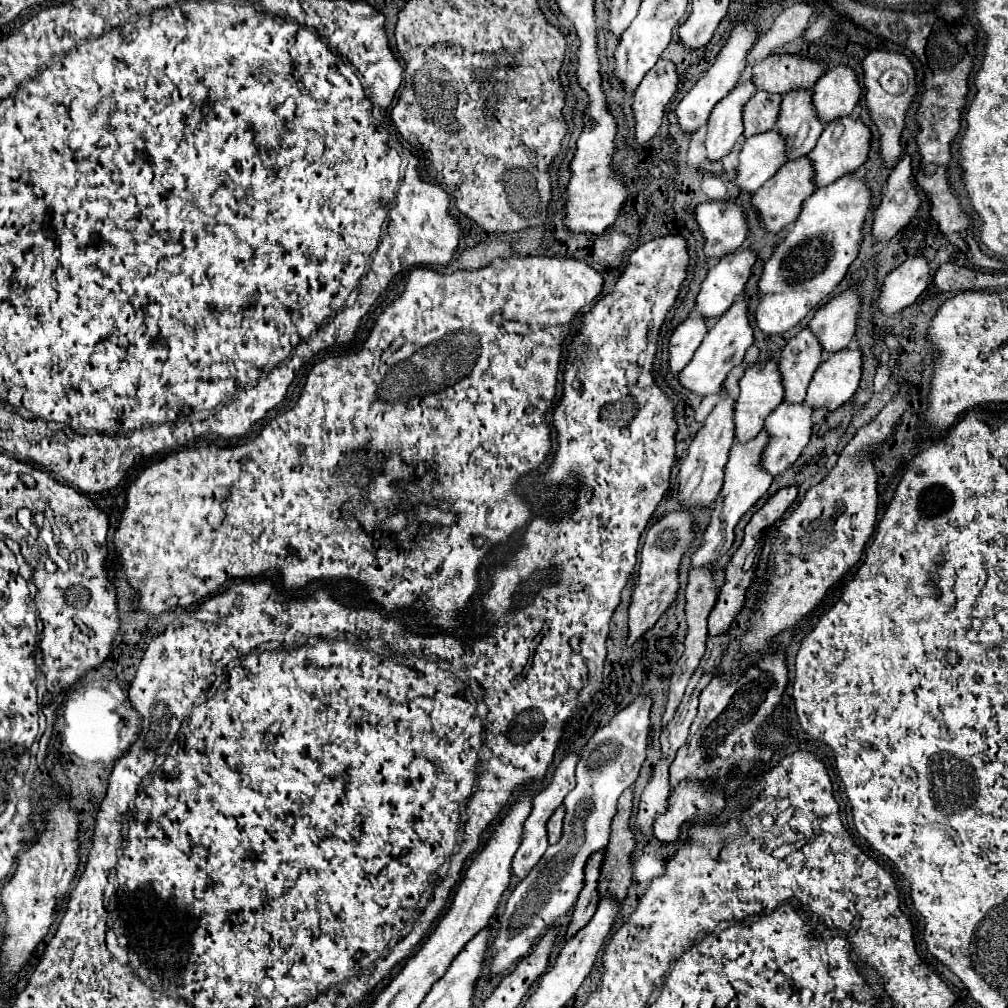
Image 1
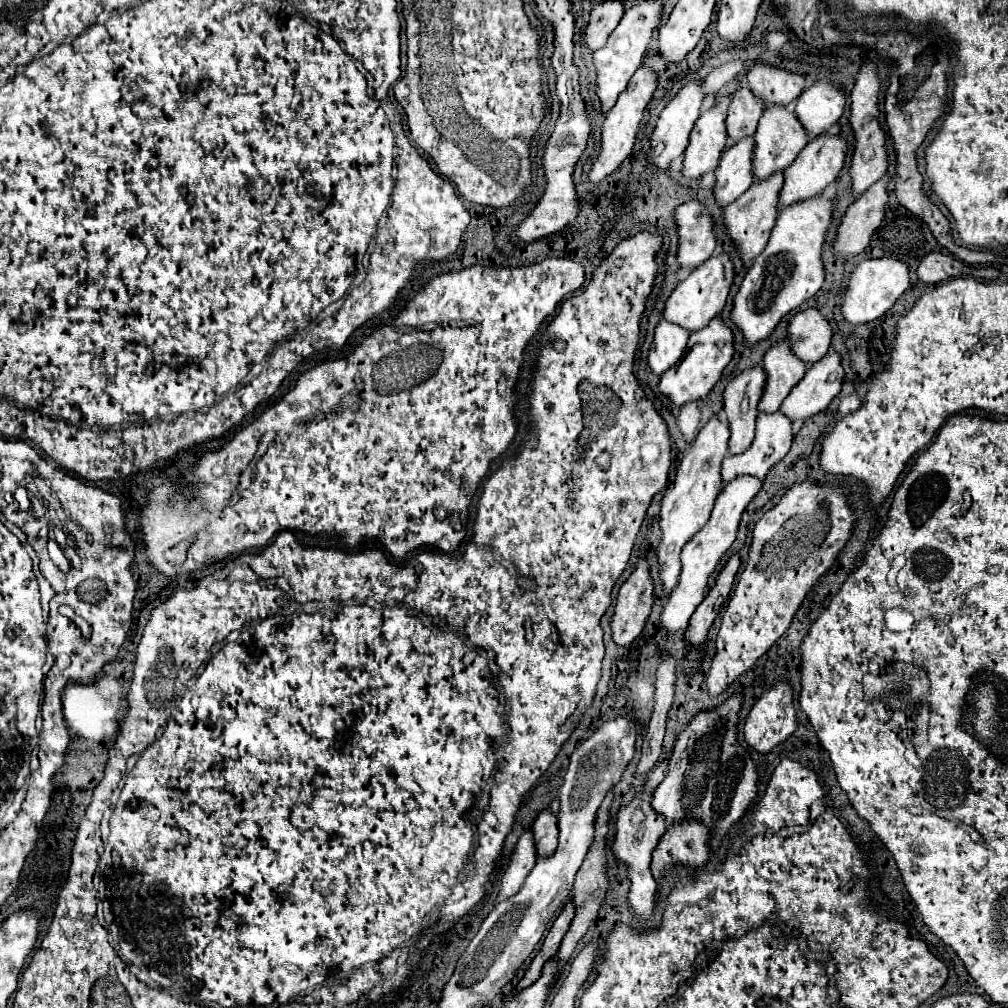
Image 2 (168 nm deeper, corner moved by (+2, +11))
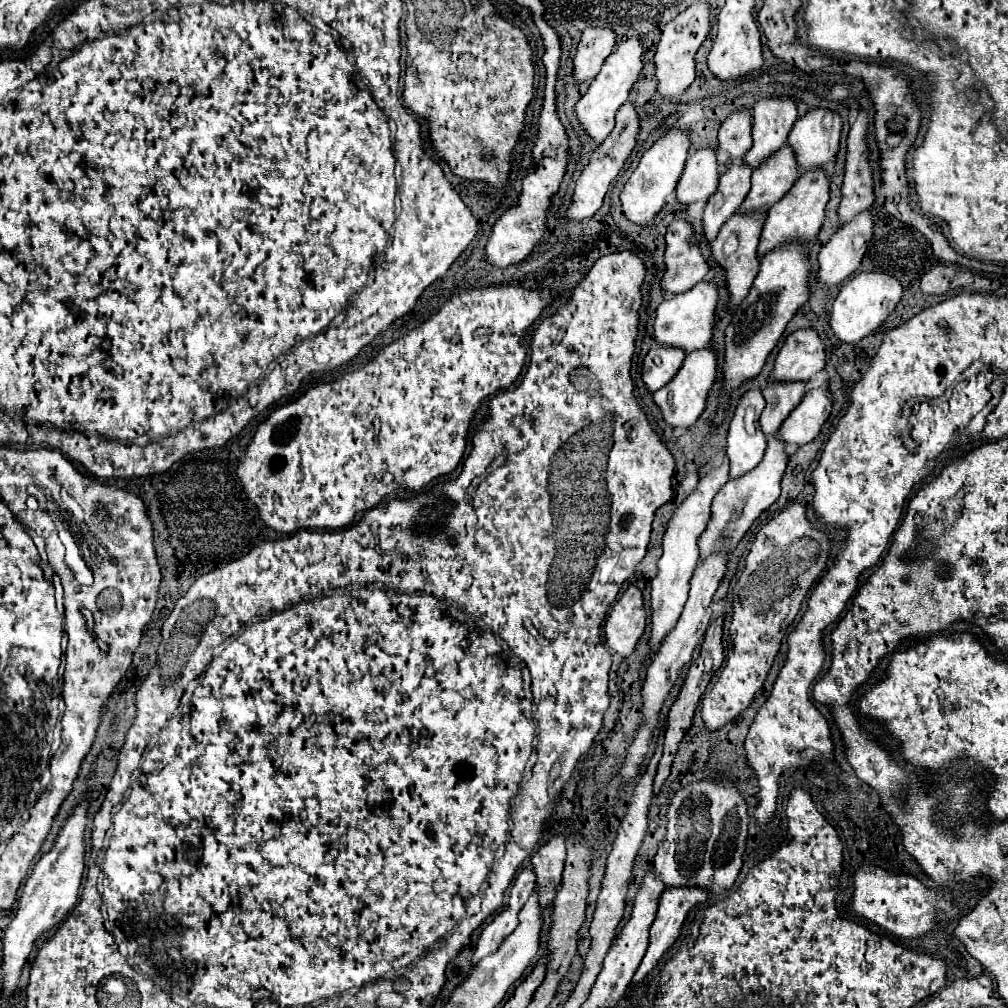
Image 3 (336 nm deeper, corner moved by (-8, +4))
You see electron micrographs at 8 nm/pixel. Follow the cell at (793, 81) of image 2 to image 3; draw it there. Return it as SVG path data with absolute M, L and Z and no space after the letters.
M763 98L755 104L753 108L753 146L749 148L749 152L741 158L741 162L745 166L749 166L751 170L759 168L759 164L763 164L771 154L775 154L781 146L787 144L787 136L793 128L797 120L797 104L791 98Z

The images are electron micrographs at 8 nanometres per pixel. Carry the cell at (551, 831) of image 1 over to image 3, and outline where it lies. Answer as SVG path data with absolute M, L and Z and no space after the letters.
M561 834L553 836L547 844L543 844L537 854L531 858L535 872L535 892L539 894L539 906L547 908L555 894L561 888L561 874L565 864L565 840Z

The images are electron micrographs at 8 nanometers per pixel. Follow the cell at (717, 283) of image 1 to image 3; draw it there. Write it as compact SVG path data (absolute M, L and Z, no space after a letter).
M699 282L695 288L663 300L655 312L657 316L653 322L653 340L659 346L681 348L685 352L707 348L713 336L715 306L717 306L717 288L713 282Z

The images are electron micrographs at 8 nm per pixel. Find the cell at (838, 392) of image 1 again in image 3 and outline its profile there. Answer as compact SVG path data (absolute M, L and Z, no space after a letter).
M819 386L805 394L801 404L785 418L777 436L785 444L809 444L819 432L827 416L831 414L831 396L827 386Z

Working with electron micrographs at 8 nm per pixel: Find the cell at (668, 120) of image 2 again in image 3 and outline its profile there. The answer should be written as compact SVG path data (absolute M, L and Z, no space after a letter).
M669 130L663 138L659 138L641 158L635 172L629 176L629 180L623 186L621 198L621 212L627 220L635 224L647 224L651 222L657 212L663 208L665 198L675 190L677 180L685 168L689 152L689 132L687 130Z

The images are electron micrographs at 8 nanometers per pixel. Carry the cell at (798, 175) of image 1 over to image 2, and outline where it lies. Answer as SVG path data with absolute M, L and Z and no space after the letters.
M783 171L777 173L777 177L769 177L769 181L755 181L737 201L725 207L725 225L733 241L737 243L739 251L743 253L743 261L749 263L761 249L765 249L765 241L769 239L769 229L773 229L773 221L777 221L779 205L777 197L781 191L781 185L785 183Z

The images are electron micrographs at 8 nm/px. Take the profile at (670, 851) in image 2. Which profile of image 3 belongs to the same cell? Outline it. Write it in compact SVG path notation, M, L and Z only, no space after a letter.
M671 888L663 892L659 900L659 910L655 924L651 924L651 940L647 952L635 972L635 980L631 980L629 988L635 988L645 976L655 968L655 964L663 958L663 954L675 944L681 934L681 926L687 918L687 912L707 900L707 890L703 888Z

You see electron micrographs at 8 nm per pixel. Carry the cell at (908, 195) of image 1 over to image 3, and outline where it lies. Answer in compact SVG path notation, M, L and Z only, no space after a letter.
M871 210L863 212L861 216L855 216L855 220L841 226L817 256L819 270L815 280L831 288L849 278L859 268L871 236L873 236Z

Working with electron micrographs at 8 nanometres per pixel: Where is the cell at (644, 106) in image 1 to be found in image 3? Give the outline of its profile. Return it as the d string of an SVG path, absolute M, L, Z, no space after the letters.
M625 102L619 110L617 110L617 116L615 116L615 128L613 132L607 136L607 140L591 154L587 166L583 168L577 184L575 184L575 190L573 190L573 198L571 198L571 206L567 208L567 212L563 214L565 220L571 220L571 222L581 222L581 220L587 220L591 218L603 204L603 198L609 190L609 184L619 176L619 172L623 170L623 164L625 160L629 158L631 150L635 148L635 142L637 142L637 132L639 132L639 118L637 118L637 112L633 108L631 102Z

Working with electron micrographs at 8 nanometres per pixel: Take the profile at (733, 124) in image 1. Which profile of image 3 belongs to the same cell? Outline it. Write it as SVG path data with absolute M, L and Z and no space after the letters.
M711 148L689 154L685 170L677 182L677 202L689 206L693 202L707 202L719 184L717 158Z

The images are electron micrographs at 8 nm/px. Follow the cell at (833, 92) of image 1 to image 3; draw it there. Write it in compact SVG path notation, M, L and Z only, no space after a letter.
M811 110L801 116L787 138L801 172L823 170L839 150L841 116L829 110Z

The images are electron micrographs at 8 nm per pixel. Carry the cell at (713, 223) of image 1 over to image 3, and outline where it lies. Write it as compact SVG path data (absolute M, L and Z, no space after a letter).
M675 218L667 228L665 248L665 272L661 278L661 290L669 294L681 294L701 282L709 272L707 262L701 256L701 248L695 240L693 228L683 218Z

